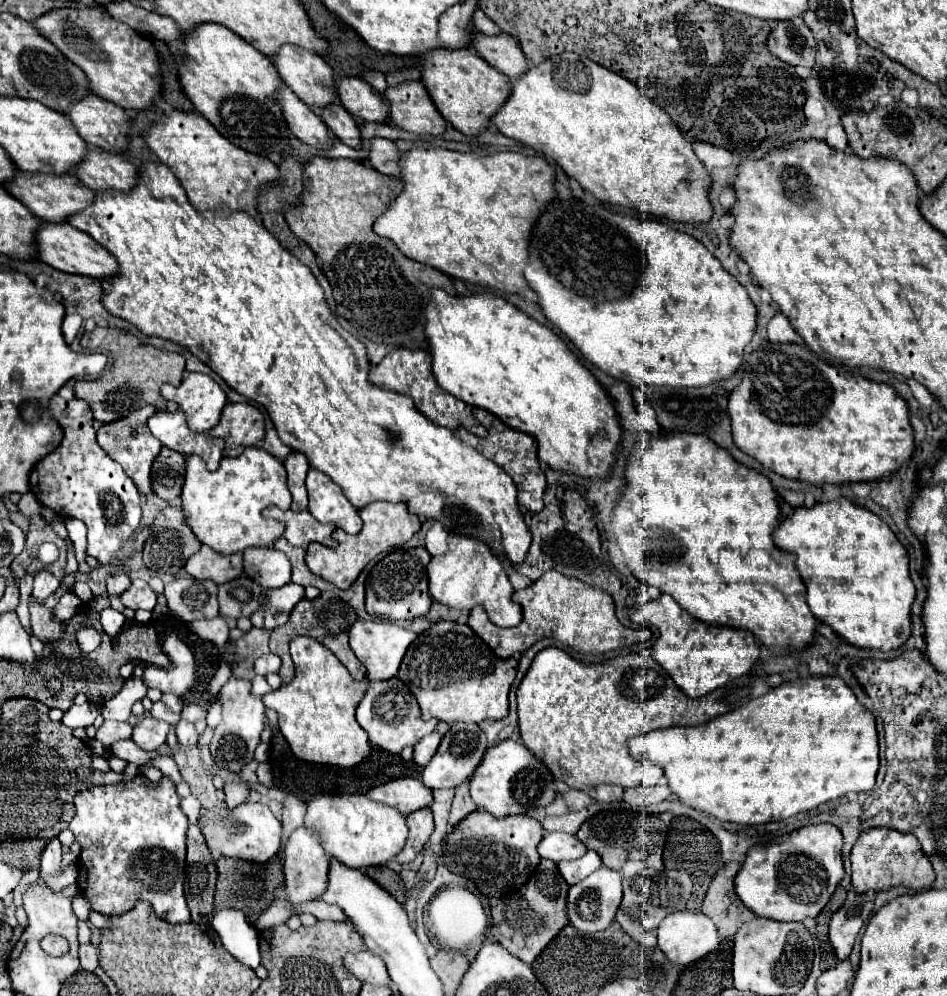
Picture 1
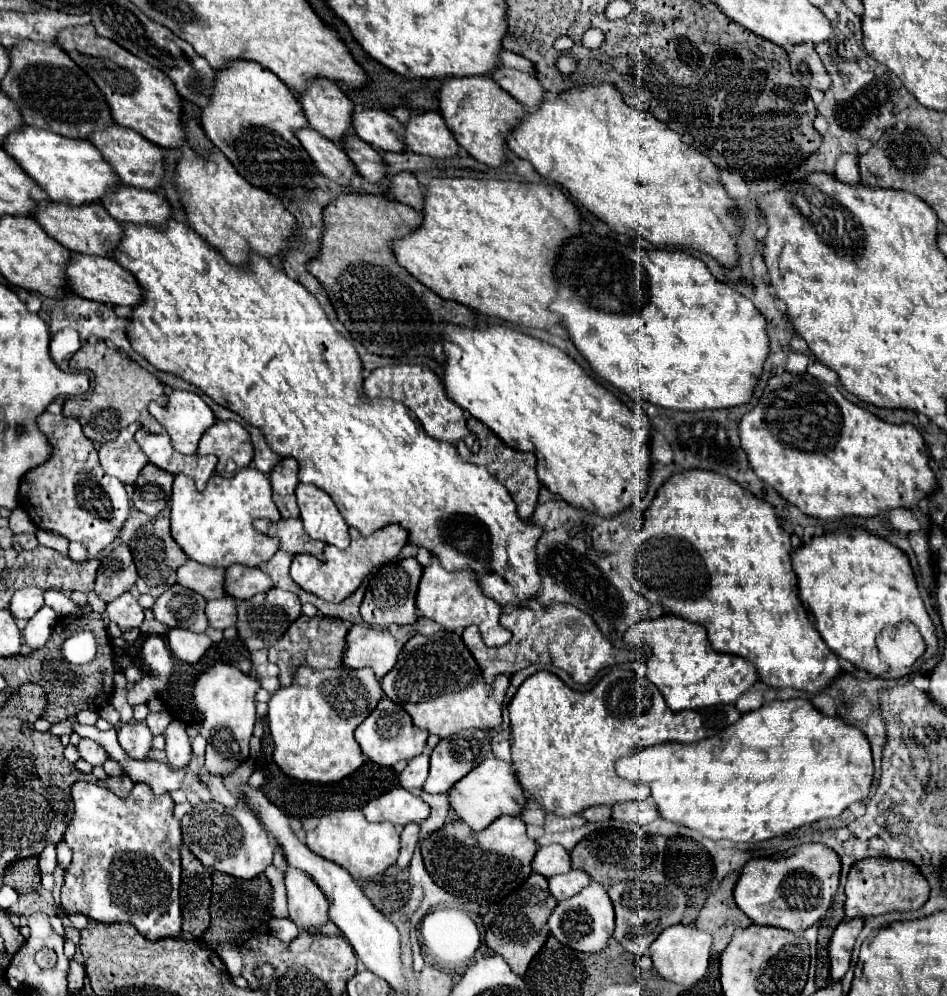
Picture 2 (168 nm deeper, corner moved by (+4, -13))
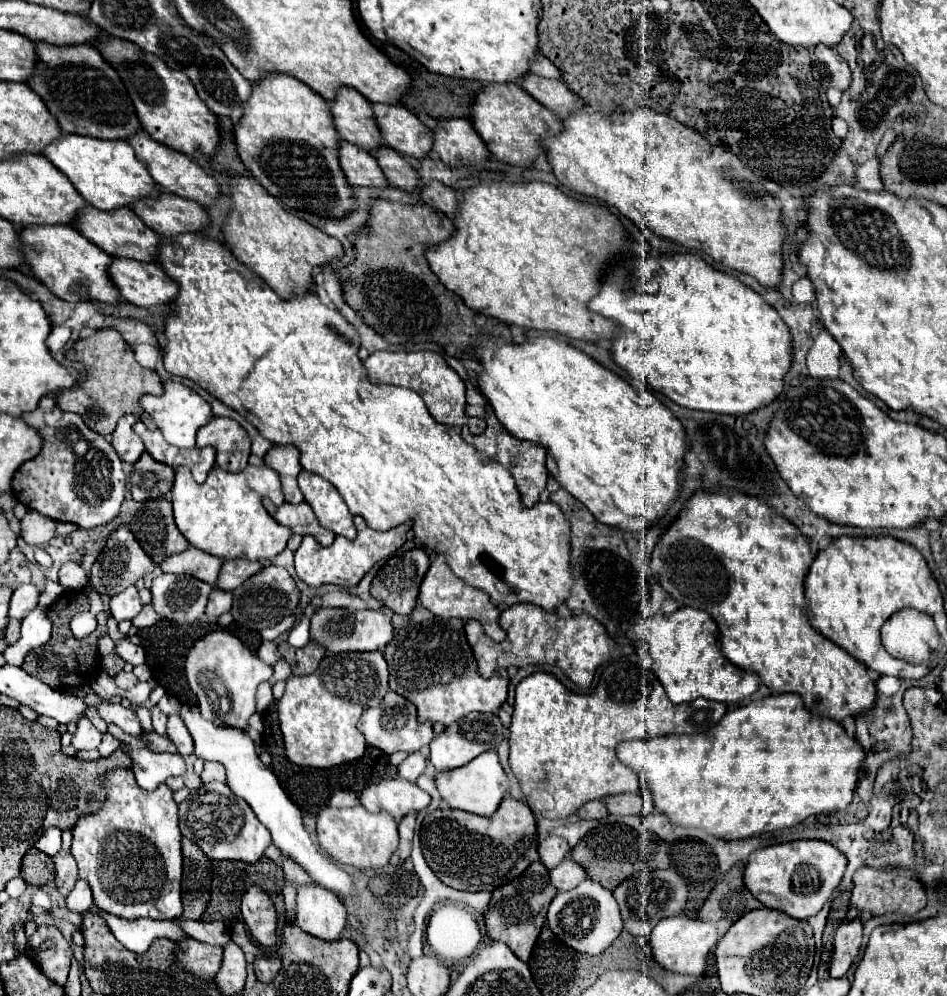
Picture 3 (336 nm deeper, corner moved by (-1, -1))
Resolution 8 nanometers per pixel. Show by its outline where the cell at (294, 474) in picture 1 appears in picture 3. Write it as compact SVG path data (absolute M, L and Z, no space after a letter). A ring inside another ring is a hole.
M273 446L265 454L265 464L273 468L283 484L283 494L285 502L289 504L301 504L303 494L297 486L297 476L301 472L301 462L299 462L299 450L293 446Z

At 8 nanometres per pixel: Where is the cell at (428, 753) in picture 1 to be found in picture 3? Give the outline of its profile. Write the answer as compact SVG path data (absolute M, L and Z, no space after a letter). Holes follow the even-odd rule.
M413 752L413 754L409 754L409 756L399 764L399 776L405 778L405 780L409 780L409 782L415 782L415 780L423 774L425 766L427 766L425 754L423 754L423 752Z

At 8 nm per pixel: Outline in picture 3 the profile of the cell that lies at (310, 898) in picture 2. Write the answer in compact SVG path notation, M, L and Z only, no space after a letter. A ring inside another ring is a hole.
M303 884L297 890L295 904L297 920L305 932L323 938L323 940L339 940L343 936L343 928L347 924L347 910L341 900L319 884Z

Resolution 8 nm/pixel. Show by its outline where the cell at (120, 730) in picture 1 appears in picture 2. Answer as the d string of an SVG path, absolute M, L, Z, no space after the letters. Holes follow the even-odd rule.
M80 740L78 742L78 754L80 754L80 758L82 760L86 760L88 764L92 764L92 766L96 766L96 764L104 764L106 760L108 760L108 754L106 754L106 750L102 748L102 746L98 746L96 742L92 742L92 740Z

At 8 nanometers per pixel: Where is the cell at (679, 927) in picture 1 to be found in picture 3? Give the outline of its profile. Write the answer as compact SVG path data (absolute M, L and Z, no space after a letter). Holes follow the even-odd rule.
M671 916L661 920L657 928L653 928L651 934L651 948L653 948L653 958L671 972L679 974L701 974L707 964L707 956L711 948L717 942L717 928L711 922L703 920L693 920L687 916Z

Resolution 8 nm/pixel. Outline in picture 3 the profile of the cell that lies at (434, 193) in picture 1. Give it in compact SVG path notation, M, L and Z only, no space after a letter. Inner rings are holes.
M489 182L463 190L457 212L453 214L453 224L455 232L447 240L429 246L425 258L439 282L459 294L469 308L505 324L555 330L569 338L589 342L613 336L617 326L587 310L587 300L599 290L599 274L607 258L623 250L625 230L617 216L605 206L571 198L557 186L545 182Z

